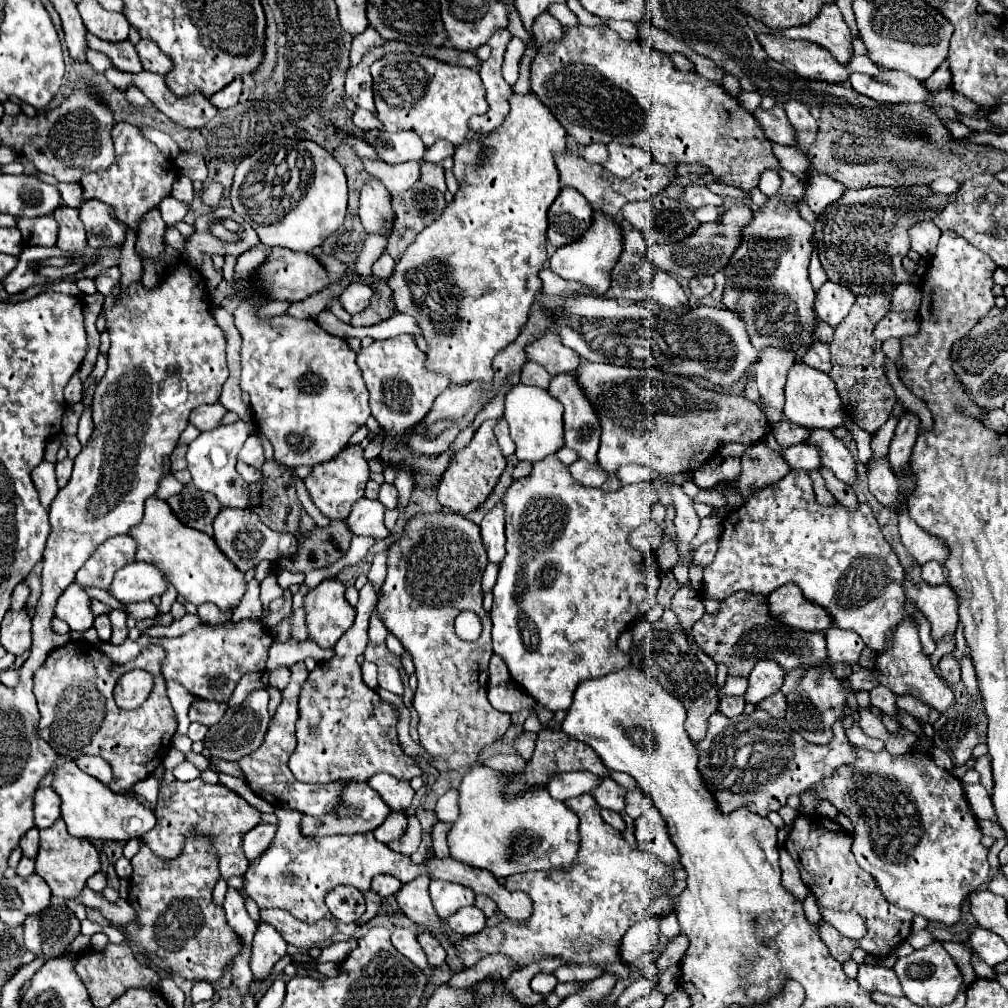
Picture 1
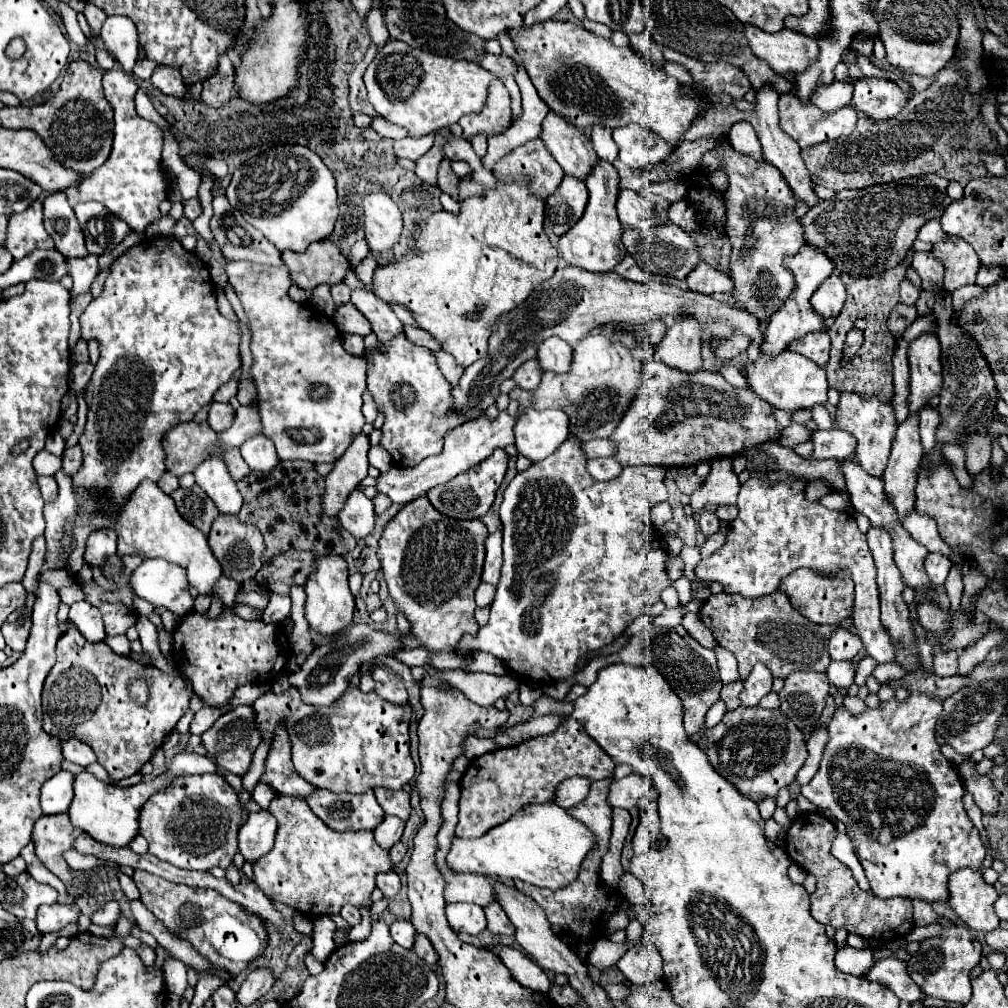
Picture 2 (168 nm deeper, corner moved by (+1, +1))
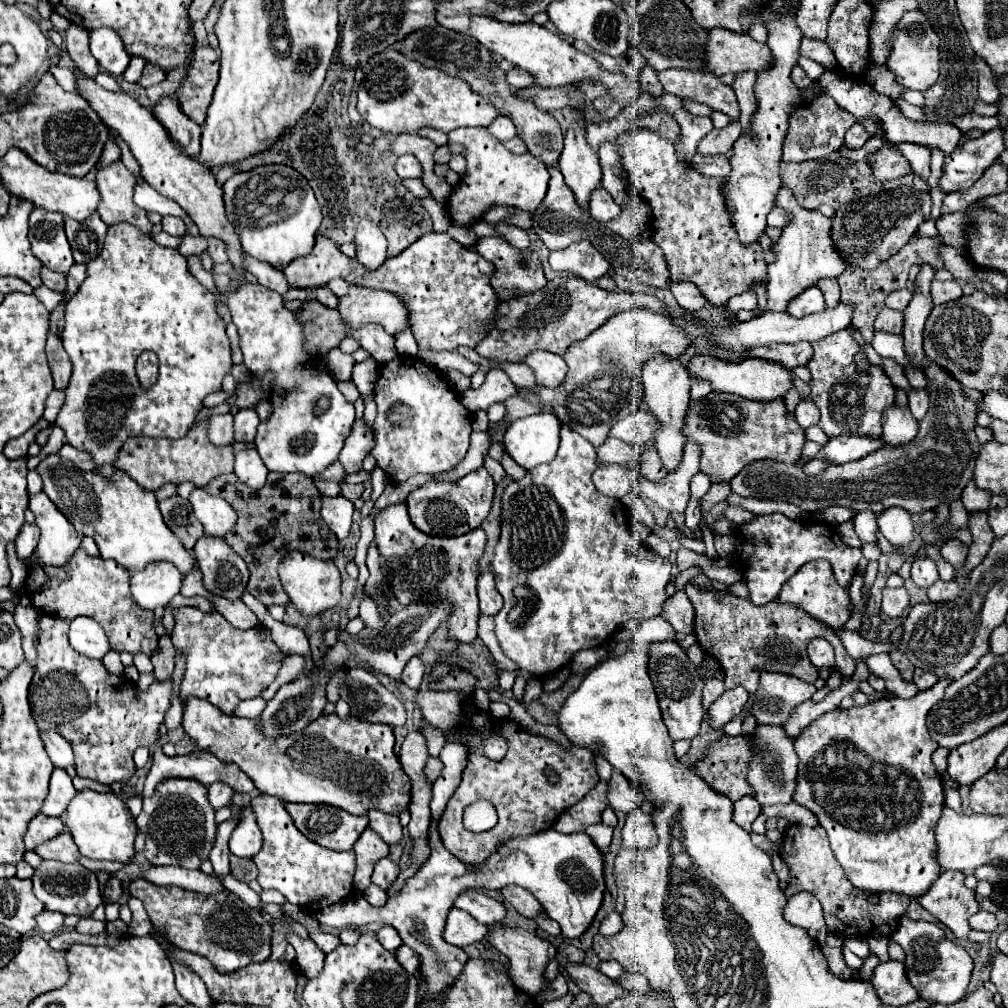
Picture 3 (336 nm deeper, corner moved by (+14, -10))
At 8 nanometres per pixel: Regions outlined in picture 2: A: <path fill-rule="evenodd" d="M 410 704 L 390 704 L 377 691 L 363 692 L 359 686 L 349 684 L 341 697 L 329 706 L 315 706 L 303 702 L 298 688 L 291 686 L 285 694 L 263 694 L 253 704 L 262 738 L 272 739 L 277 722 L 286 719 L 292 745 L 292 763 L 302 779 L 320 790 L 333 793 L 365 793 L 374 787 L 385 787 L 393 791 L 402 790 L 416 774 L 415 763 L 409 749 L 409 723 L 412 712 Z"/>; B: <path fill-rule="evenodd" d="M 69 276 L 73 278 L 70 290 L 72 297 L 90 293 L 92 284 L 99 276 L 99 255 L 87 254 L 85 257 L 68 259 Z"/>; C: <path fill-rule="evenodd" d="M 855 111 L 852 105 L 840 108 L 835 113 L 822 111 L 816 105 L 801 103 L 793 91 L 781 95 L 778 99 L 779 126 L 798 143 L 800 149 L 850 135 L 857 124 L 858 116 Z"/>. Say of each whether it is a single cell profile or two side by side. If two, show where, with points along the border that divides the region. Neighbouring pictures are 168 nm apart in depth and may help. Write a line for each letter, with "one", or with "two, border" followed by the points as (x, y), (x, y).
A: one
B: one
C: one

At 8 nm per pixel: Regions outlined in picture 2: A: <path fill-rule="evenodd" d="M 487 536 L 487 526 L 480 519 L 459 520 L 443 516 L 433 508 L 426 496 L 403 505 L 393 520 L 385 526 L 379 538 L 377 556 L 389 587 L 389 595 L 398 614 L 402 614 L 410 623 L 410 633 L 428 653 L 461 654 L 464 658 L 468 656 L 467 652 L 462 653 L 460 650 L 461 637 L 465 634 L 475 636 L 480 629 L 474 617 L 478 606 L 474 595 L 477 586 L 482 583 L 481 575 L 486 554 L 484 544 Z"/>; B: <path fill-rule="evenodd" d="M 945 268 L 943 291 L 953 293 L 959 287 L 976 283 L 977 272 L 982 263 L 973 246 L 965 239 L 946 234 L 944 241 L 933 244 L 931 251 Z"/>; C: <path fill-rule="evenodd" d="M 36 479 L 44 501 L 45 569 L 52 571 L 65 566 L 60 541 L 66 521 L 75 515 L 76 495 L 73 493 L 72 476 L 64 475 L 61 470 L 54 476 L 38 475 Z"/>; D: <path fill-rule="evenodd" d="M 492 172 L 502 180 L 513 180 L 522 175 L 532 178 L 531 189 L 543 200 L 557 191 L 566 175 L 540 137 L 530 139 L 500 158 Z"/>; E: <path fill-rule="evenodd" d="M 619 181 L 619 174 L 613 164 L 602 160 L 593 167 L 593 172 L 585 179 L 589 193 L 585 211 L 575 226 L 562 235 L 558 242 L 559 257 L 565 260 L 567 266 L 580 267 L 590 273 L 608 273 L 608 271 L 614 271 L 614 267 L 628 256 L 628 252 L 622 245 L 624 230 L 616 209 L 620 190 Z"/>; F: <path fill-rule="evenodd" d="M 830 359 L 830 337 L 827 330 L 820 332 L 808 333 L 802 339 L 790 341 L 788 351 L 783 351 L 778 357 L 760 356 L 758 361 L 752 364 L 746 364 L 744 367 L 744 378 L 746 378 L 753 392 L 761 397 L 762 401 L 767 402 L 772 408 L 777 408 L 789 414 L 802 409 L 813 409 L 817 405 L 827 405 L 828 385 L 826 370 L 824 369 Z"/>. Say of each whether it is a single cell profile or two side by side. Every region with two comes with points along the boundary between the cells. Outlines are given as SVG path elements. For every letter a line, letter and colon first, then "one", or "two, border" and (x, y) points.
A: one
B: one
C: two, border (54, 475), (57, 484), (56, 499), (44, 504)
D: one
E: one
F: two, border (788, 350), (806, 356), (823, 368)

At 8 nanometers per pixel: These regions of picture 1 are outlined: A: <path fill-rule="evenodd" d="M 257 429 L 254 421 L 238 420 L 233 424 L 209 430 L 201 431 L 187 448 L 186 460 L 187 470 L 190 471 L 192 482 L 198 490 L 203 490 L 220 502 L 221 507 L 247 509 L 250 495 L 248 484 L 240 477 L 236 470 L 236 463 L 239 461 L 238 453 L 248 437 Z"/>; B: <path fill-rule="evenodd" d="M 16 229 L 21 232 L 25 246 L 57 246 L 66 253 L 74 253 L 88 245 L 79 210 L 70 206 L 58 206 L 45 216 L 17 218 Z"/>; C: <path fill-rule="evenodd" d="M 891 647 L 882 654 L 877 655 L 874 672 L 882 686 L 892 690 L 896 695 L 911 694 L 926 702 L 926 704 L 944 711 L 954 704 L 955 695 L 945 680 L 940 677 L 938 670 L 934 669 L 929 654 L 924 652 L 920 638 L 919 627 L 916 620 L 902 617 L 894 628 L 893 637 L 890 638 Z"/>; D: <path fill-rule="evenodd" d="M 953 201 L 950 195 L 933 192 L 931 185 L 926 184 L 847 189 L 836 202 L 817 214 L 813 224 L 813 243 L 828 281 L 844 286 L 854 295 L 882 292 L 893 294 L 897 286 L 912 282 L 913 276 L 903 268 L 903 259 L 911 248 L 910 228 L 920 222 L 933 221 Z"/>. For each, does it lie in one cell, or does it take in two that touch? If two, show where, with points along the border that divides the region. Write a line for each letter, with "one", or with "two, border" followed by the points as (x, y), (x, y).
A: one
B: two, border (52, 213), (58, 227), (55, 245)
C: one
D: one

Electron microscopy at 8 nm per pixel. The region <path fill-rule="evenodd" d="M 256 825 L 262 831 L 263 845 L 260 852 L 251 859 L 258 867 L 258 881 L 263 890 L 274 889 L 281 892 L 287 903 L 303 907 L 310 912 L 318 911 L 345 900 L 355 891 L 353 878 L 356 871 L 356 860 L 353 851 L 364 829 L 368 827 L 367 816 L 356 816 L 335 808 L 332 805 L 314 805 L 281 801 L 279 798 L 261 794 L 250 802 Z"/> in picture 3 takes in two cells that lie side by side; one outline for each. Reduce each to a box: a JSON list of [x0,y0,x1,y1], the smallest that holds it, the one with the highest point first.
[[249,794,356,913],[283,801,369,852]]

